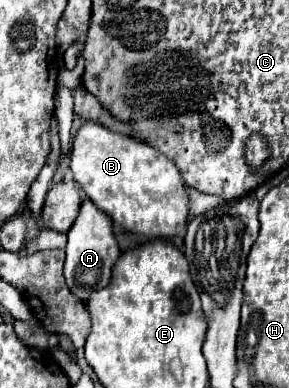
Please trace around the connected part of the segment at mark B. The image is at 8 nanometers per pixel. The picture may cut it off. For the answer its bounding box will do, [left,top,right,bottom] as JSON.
[71,123,189,237]

